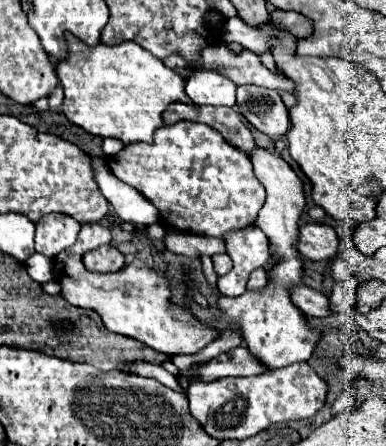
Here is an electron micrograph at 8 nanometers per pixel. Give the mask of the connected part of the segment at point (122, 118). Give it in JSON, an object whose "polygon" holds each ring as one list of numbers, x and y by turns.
{"polygon":[[67,33,65,39,69,45,69,59,61,61,57,65,57,77,65,89,61,113,73,125,85,129,87,133,119,139,119,141,123,141,123,145,139,143,139,141,151,143,155,129,165,127,163,113,167,111,167,107,171,103,193,105,193,101,189,101,189,95,185,93,185,79,179,73,175,73,173,69,169,69,163,61,157,61,157,57,153,57,151,53,141,49,137,43,127,41,123,45,115,45,115,47,99,43,95,47,89,47,83,41,79,41,77,37,73,37,71,33]]}

